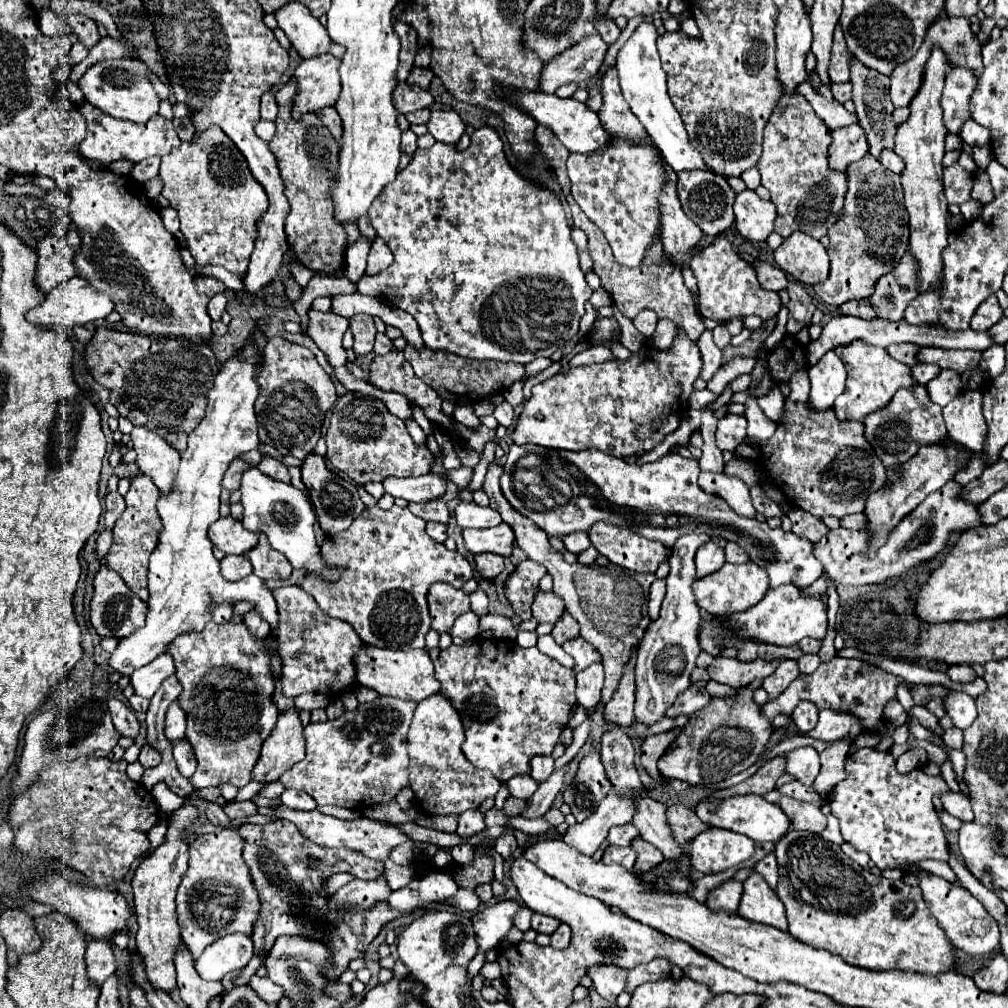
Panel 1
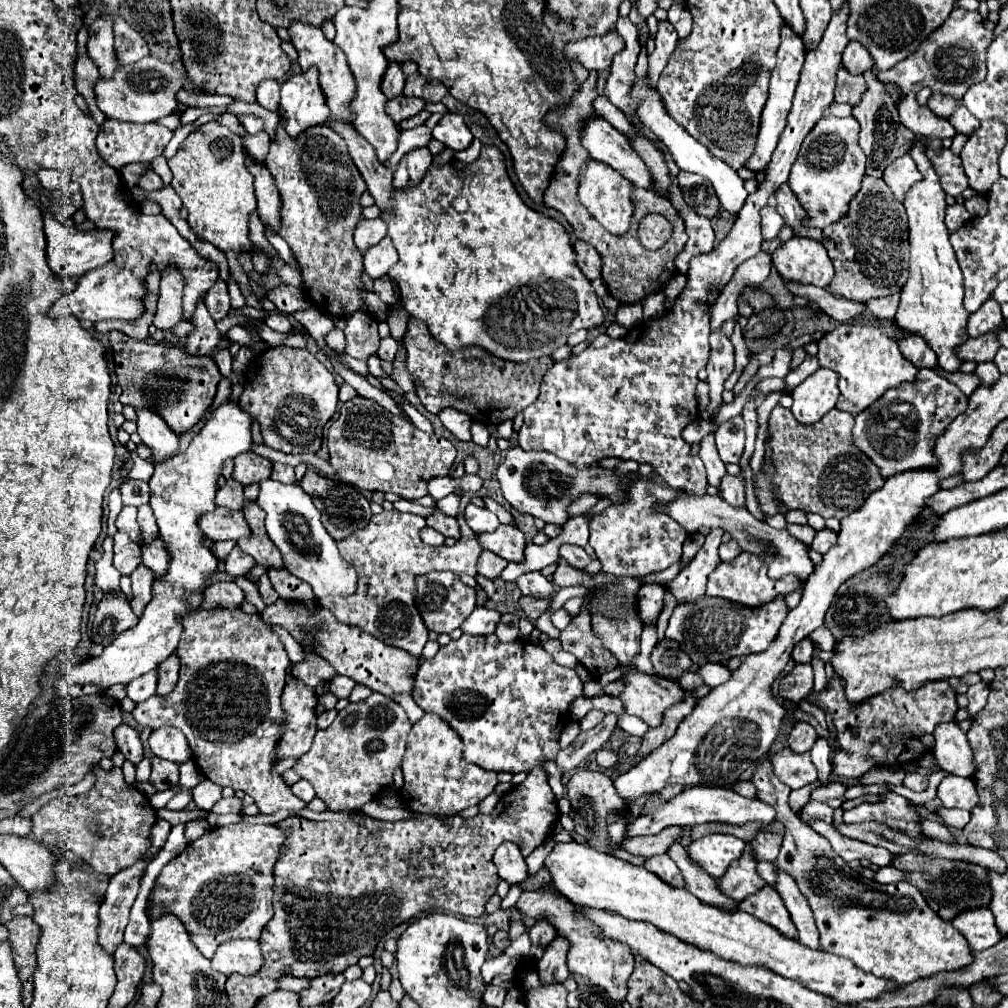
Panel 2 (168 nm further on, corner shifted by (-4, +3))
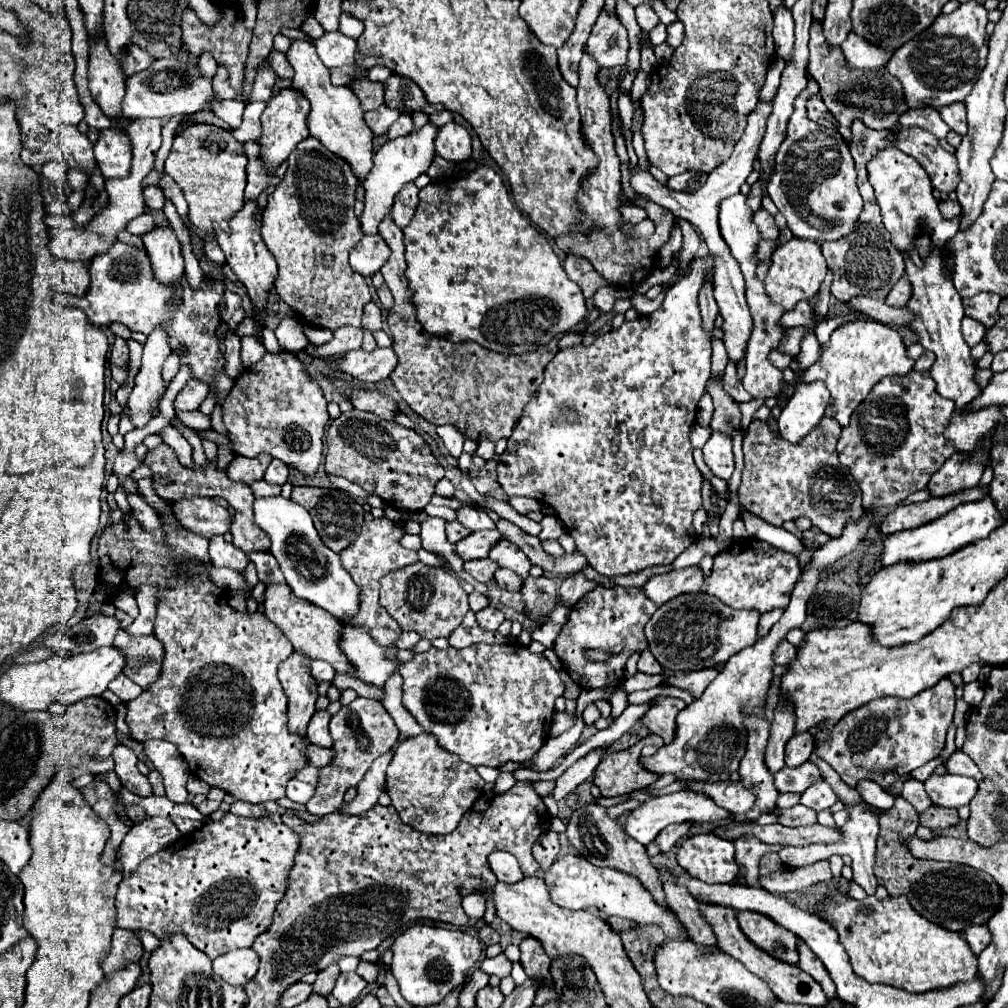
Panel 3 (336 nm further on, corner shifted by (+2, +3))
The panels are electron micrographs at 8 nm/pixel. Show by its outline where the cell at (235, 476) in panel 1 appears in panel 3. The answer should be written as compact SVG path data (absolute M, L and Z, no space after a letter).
M236 454L234 460L228 464L228 478L236 480L236 482L244 482L244 484L262 480L270 460L272 458L268 454L260 454L256 458L246 458L246 456Z

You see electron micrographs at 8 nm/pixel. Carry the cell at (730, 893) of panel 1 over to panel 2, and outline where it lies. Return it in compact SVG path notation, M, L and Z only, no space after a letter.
M746 846L746 852L742 854L742 858L738 858L738 862L732 862L728 872L718 880L720 890L726 896L734 898L736 902L742 902L750 894L756 894L766 884L758 876L756 864L758 860L752 846Z

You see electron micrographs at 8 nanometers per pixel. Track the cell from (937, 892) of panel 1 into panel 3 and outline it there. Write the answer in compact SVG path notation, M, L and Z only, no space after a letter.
M980 924L980 926L970 926L968 930L964 930L964 938L970 944L972 952L978 956L990 942L990 934L988 934L988 926Z

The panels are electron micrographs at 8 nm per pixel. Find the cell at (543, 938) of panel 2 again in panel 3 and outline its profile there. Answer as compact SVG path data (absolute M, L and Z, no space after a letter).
M528 936L522 940L520 944L520 950L522 950L522 956L520 956L520 962L526 970L526 974L550 974L550 958L548 954L544 952L542 944Z

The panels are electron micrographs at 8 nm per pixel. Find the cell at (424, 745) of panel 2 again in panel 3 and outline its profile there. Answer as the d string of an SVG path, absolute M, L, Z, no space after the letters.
M428 732L398 744L386 776L386 792L392 798L392 806L398 810L402 822L426 834L452 832L460 818L480 798L482 788L484 780L476 768L452 756Z

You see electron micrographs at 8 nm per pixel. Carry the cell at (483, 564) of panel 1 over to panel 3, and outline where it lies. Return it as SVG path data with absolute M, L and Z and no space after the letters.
M490 558L464 562L464 570L466 570L470 576L474 576L478 582L488 582L488 580L492 580L496 568L498 568L496 562L492 562Z

